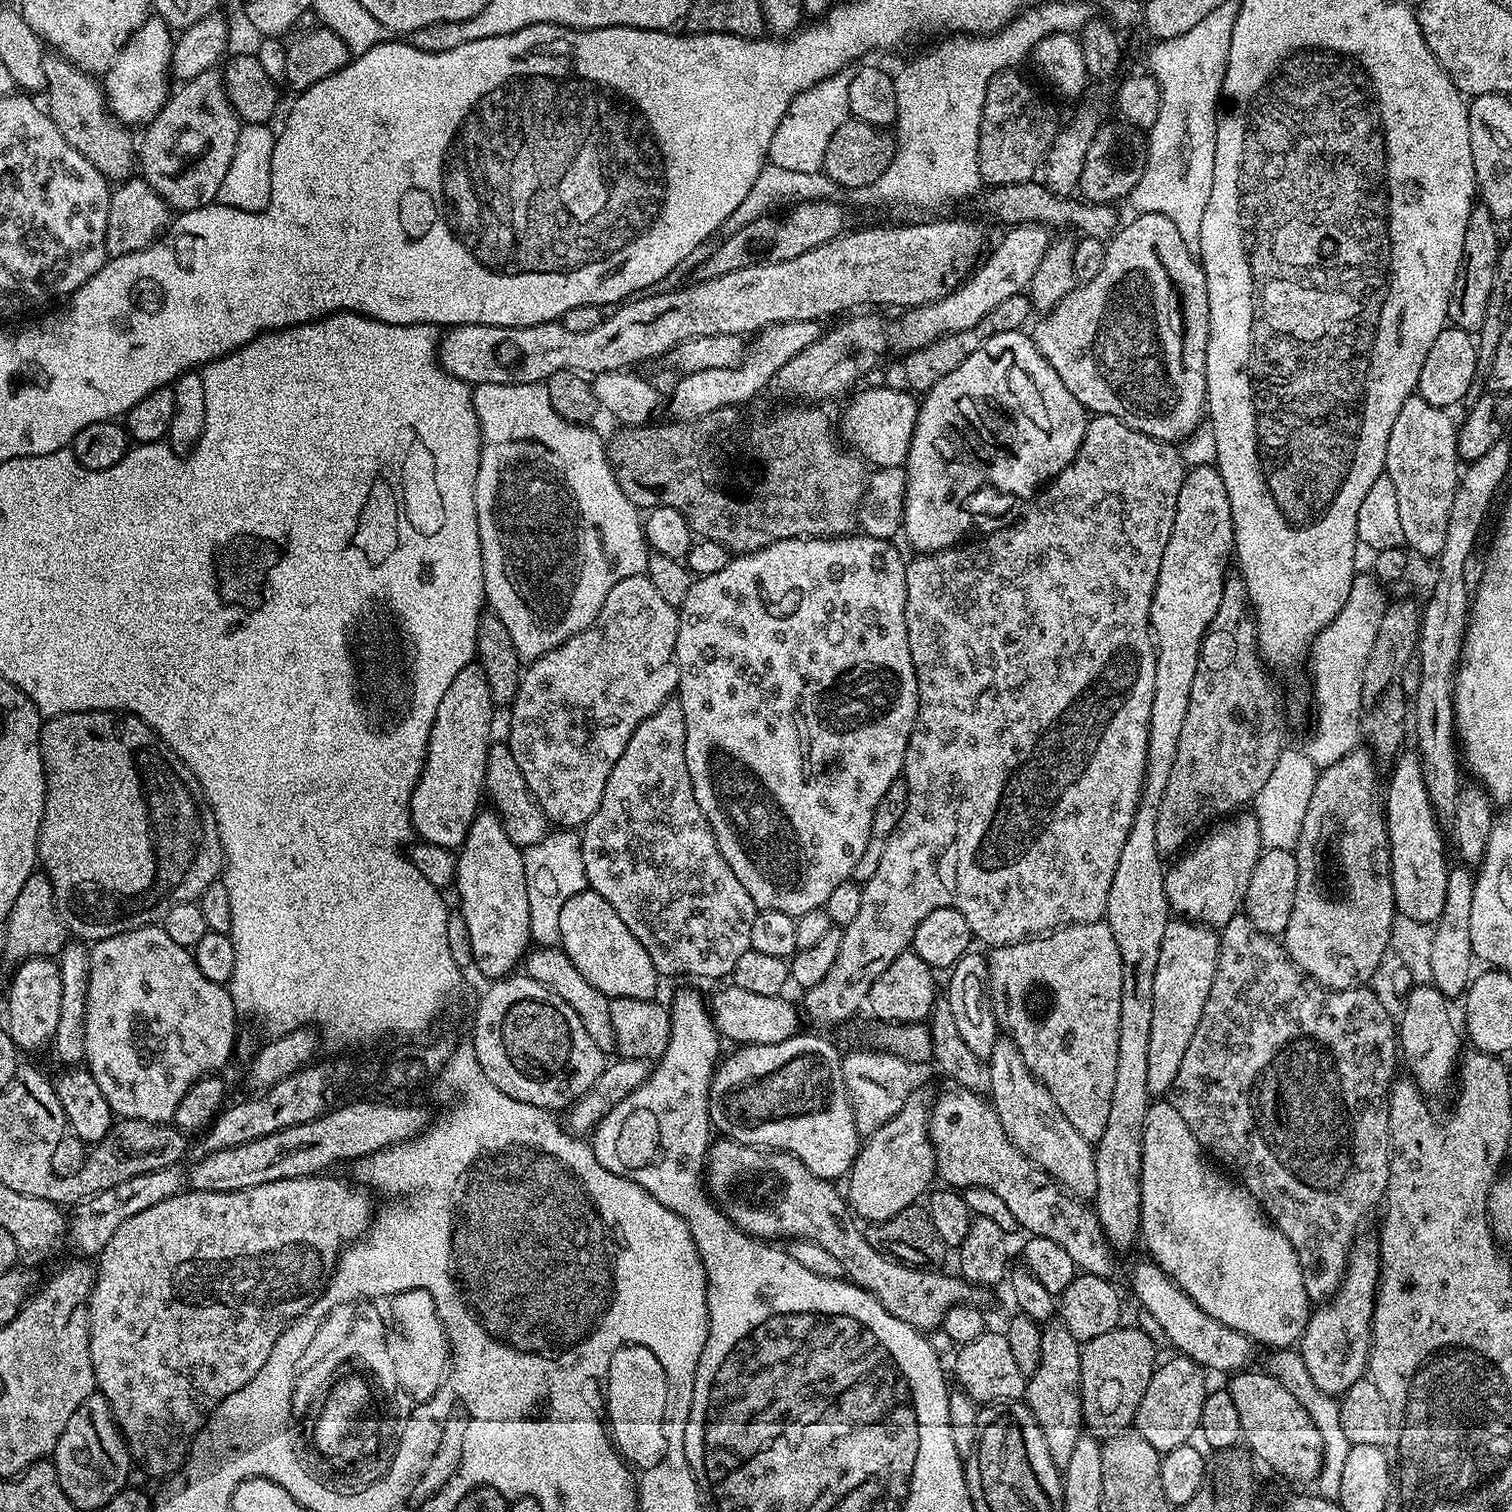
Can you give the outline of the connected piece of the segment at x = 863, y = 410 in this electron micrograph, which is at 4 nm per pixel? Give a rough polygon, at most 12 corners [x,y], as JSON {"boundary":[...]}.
{"boundary":[[861,387],[838,436],[876,468],[908,459],[918,400]]}

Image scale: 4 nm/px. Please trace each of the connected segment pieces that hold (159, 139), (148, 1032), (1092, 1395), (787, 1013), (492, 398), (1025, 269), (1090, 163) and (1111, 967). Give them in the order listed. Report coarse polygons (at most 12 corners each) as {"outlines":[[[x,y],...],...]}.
{"outlines":[[[219,71],[169,95],[139,175],[177,213],[219,197],[242,127]],[[163,927],[88,954],[84,1064],[169,1123],[238,1013]],[[1124,1327],[1080,1349],[1080,1415],[1122,1432],[1158,1363]],[[729,983],[710,996],[716,1031],[733,1045],[797,1035],[796,1008]],[[478,384],[487,607],[521,661],[648,571],[605,437]],[[1009,227],[960,287],[901,315],[905,349],[978,326],[1021,295],[1050,243]],[[1097,128],[1078,192],[1092,204],[1131,197],[1144,173],[1145,133]],[[1107,922],[986,960],[997,1025],[1089,1142],[1118,1071]]]}

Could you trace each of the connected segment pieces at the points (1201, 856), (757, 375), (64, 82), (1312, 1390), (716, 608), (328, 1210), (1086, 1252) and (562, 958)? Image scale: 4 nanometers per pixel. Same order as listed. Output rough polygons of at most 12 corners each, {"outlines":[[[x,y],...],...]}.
{"outlines":[[[1241,811],[1165,871],[1177,917],[1223,926],[1262,851]],[[819,320],[755,333],[735,368],[679,377],[676,420],[752,400],[822,334]],[[44,58],[58,134],[109,182],[134,172],[134,136],[101,84]],[[1295,1347],[1273,1351],[1270,1371],[1322,1434],[1315,1491],[1336,1500],[1346,1454],[1340,1401],[1318,1390]],[[779,540],[678,610],[757,909],[851,877],[918,710],[906,563]],[[332,1174],[185,1190],[94,1264],[90,1362],[139,1471],[374,1219]],[[983,1095],[931,1105],[936,1176],[994,1190],[1089,1276],[1114,1249],[1095,1211],[1008,1141]],[[536,946],[523,971],[582,1018],[605,1054],[616,1052],[609,997],[559,946]]]}

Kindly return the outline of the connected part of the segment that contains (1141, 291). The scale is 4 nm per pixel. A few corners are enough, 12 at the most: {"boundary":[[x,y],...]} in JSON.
{"boundary":[[1170,218],[1030,335],[1089,413],[1183,442],[1208,403],[1206,274]]}

